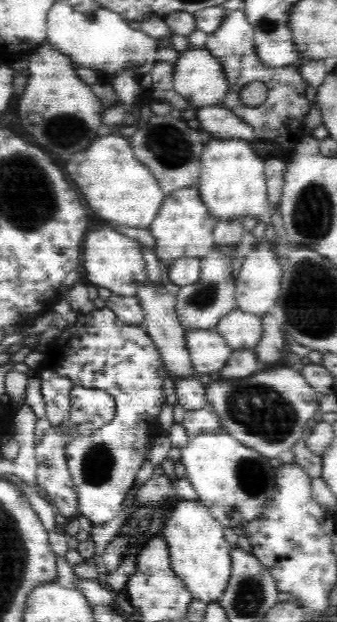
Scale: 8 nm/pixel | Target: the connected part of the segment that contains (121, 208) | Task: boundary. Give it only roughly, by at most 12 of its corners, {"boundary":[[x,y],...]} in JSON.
{"boundary":[[121,135],[94,139],[65,173],[87,207],[149,229],[166,198]]}

